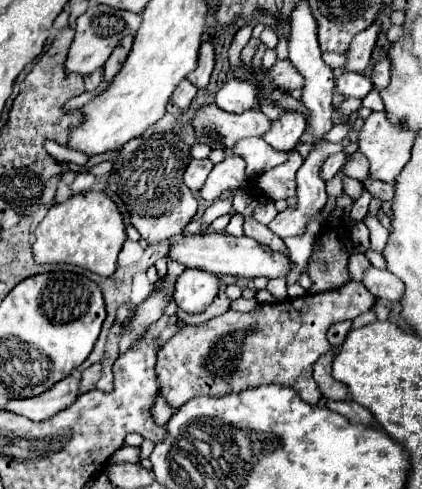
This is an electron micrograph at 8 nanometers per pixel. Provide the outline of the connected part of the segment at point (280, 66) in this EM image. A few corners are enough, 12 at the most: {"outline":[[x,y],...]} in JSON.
{"outline":[[286,60],[270,68],[270,78],[284,90],[300,90],[304,78]]}

